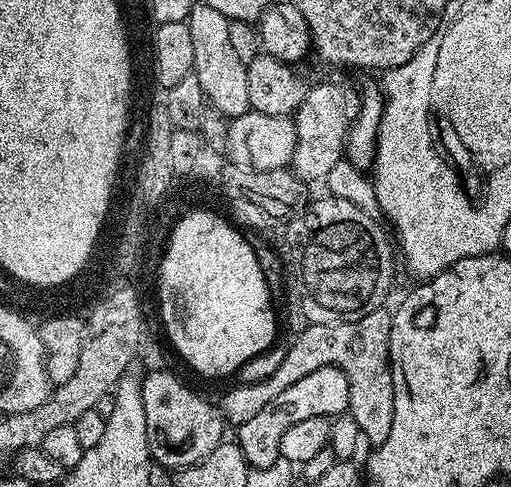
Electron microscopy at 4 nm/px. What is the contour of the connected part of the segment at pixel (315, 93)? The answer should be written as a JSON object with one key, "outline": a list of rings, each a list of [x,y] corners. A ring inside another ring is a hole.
{"outline":[[[323,81],[308,88],[293,114],[297,143],[291,156],[291,170],[296,177],[306,183],[322,182],[337,162],[344,160],[347,133],[359,114],[360,100],[360,90],[347,81]]]}

